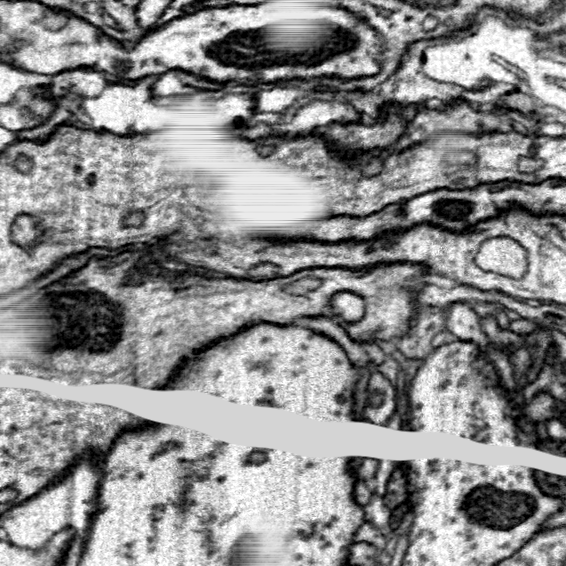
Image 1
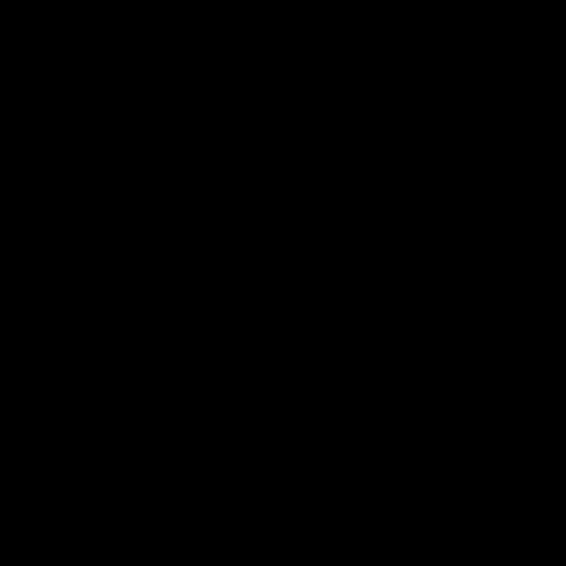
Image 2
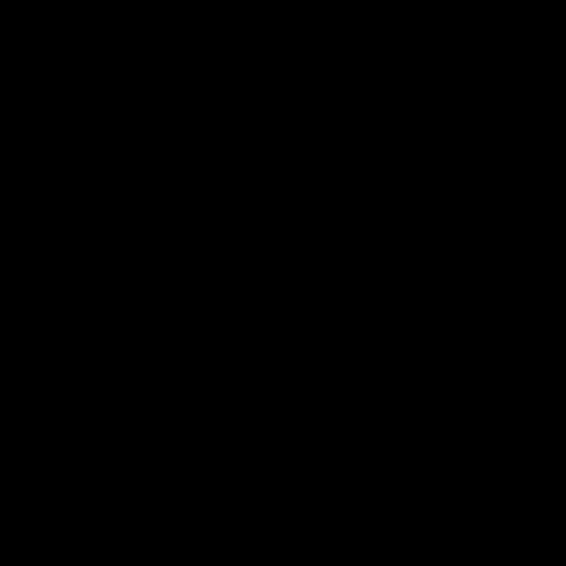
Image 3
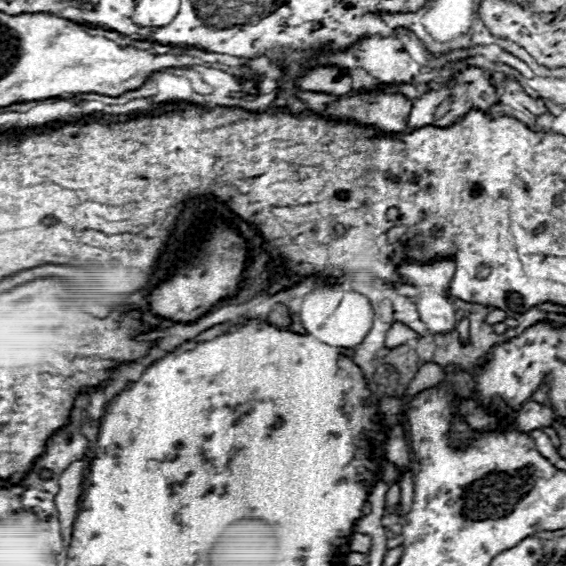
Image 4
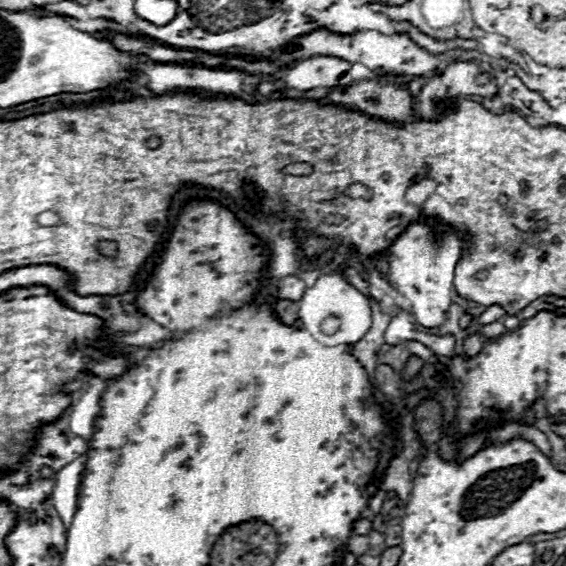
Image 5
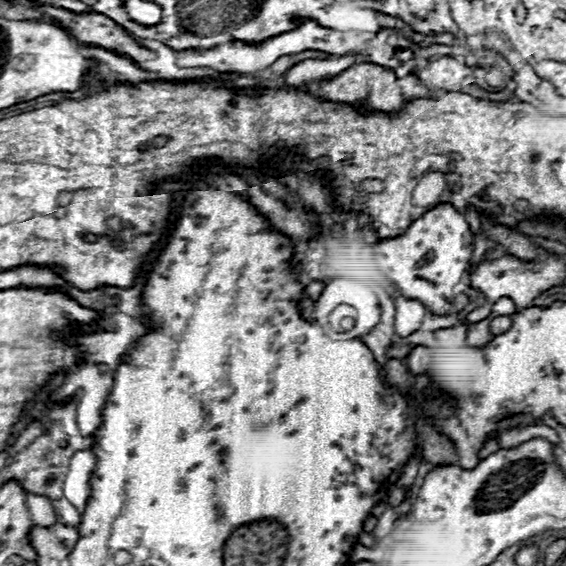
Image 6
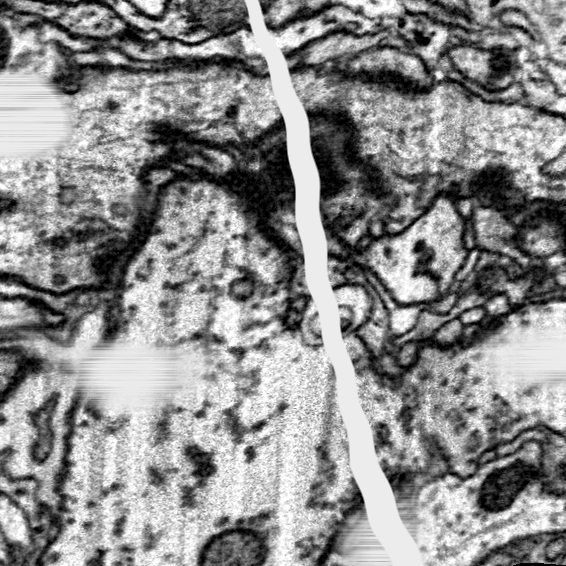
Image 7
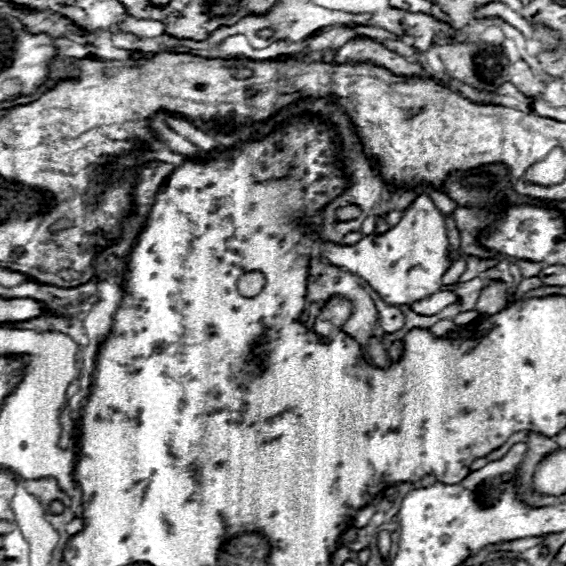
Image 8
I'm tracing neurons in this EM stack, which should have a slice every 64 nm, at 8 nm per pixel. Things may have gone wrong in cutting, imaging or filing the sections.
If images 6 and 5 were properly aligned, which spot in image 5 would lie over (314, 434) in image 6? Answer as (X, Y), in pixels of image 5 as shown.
(302, 438)

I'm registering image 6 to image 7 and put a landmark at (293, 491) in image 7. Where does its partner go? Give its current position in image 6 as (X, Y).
(317, 483)

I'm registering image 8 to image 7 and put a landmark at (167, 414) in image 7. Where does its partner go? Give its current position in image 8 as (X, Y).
(180, 410)

